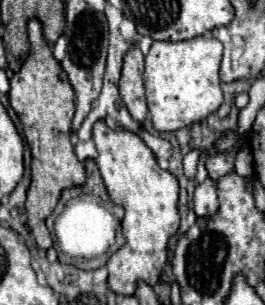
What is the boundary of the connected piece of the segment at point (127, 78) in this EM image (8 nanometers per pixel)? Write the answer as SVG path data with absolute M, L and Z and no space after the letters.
M134 44L124 54L122 76L120 76L120 96L122 96L130 116L138 122L144 122L144 118L148 114L142 74L144 74L144 54L140 52L138 44Z

